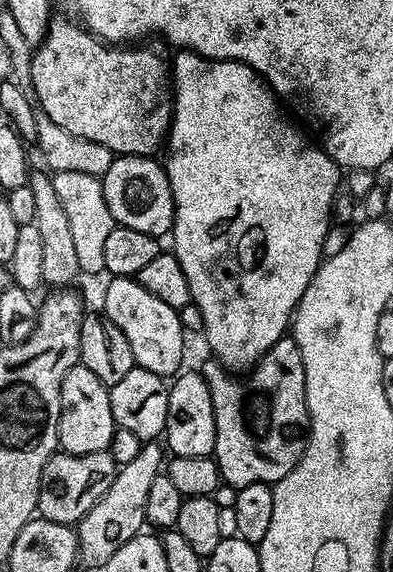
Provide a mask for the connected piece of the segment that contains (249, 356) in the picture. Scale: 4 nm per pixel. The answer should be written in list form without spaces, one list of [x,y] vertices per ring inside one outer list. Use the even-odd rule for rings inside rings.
[[[178,50],[172,56],[172,99],[174,102],[174,114],[170,122],[168,139],[164,145],[166,160],[164,167],[166,177],[172,186],[172,198],[174,199],[174,245],[172,251],[180,262],[180,270],[184,270],[184,278],[188,278],[188,290],[191,301],[200,310],[204,318],[204,326],[201,335],[206,336],[206,344],[215,361],[231,373],[242,372],[254,367],[258,360],[270,347],[287,335],[292,324],[294,310],[297,308],[304,290],[312,282],[312,278],[318,273],[318,265],[322,263],[322,247],[324,246],[324,234],[332,227],[330,211],[334,208],[334,195],[338,192],[338,175],[340,169],[334,163],[334,159],[324,151],[317,143],[305,140],[292,125],[286,121],[284,113],[278,109],[279,101],[276,99],[271,87],[258,73],[248,65],[238,60],[210,60],[207,56],[201,56],[195,52]]]

